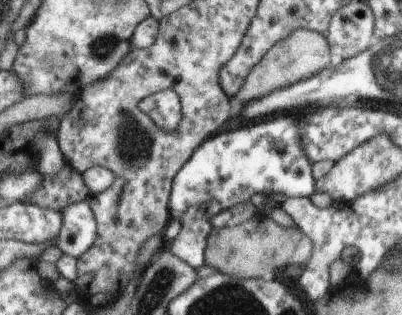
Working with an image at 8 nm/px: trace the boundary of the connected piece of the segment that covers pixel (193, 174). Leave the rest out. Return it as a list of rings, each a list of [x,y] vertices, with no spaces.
[[[285,114],[265,118],[257,124],[246,124],[243,128],[225,133],[217,133],[209,137],[196,153],[192,160],[180,170],[172,186],[172,196],[169,201],[171,220],[181,223],[179,234],[173,238],[169,249],[177,256],[185,259],[195,268],[206,264],[207,237],[212,230],[211,218],[217,216],[221,210],[233,208],[237,204],[251,200],[255,194],[273,191],[280,192],[286,198],[310,196],[313,190],[311,162],[305,158],[301,150],[296,124],[301,114]]]

